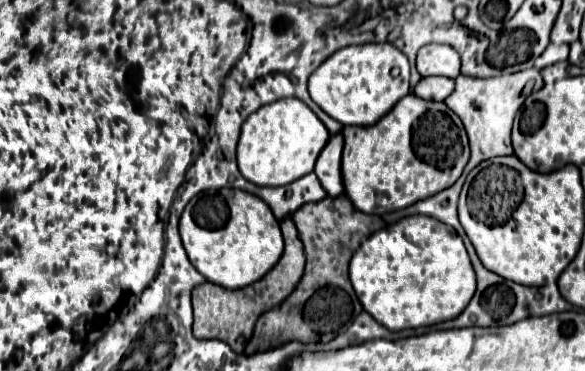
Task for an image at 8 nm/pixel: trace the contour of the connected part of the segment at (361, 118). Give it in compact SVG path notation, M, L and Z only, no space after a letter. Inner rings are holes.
M389 42L347 46L329 56L309 76L309 94L313 102L337 122L345 126L371 126L409 94L407 56ZM393 68L399 68L399 76L391 76Z

